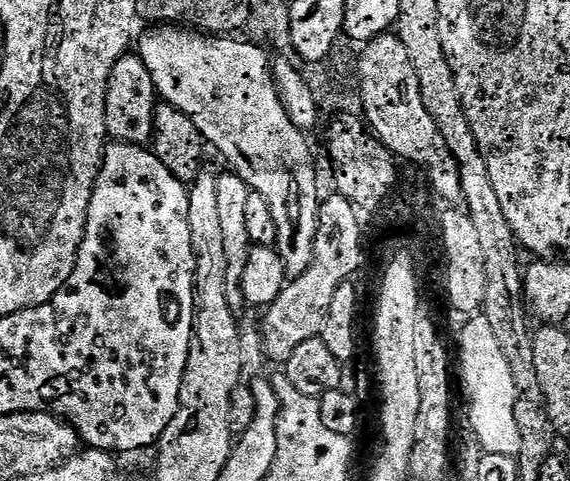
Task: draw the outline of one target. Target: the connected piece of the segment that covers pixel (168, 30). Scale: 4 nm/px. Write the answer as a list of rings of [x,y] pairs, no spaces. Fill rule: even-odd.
[[[157,24],[141,38],[139,53],[147,72],[151,72],[153,86],[164,101],[179,112],[191,116],[195,128],[230,162],[232,173],[240,176],[250,191],[267,200],[273,223],[277,229],[275,249],[285,265],[286,275],[301,274],[313,262],[314,228],[317,222],[319,193],[317,174],[313,171],[313,158],[309,155],[306,135],[296,127],[284,111],[273,81],[271,59],[265,55],[266,47],[242,40],[237,36],[210,36],[176,24]]]

